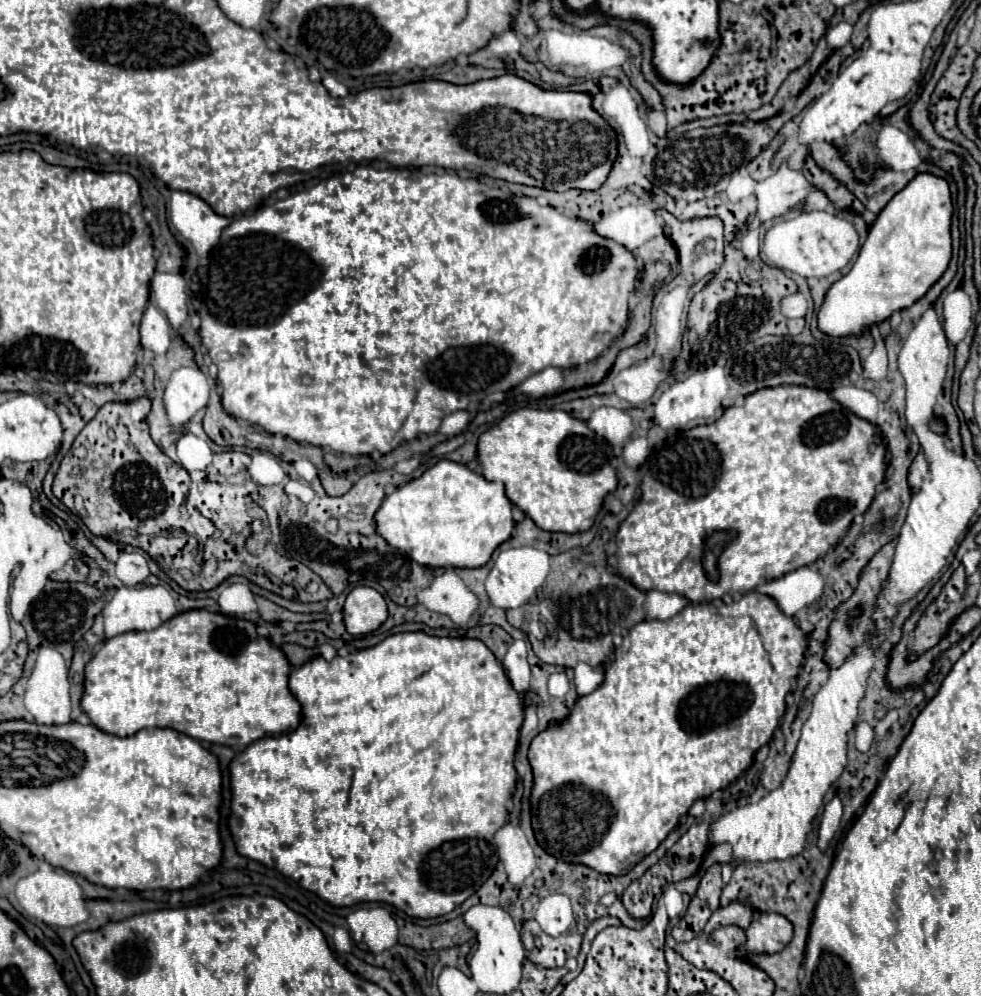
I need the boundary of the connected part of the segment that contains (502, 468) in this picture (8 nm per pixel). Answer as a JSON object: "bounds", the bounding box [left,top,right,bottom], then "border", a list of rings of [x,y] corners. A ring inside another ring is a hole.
{"bounds":[477,408,617,534],"border":[[[519,408],[511,412],[479,436],[477,460],[481,464],[481,474],[491,482],[501,482],[511,504],[521,508],[541,530],[549,532],[577,534],[589,530],[601,510],[603,498],[617,488],[613,448],[589,430],[583,420],[577,420],[563,410]]]}

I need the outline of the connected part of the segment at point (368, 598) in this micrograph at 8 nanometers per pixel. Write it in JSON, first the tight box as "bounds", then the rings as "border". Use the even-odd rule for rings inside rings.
{"bounds":[343,586,387,636],"border":[[[367,586],[353,588],[343,606],[343,620],[353,636],[377,630],[387,620],[385,598]]]}

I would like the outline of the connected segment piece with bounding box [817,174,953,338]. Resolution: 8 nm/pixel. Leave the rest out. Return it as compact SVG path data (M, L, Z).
M917 174L881 210L881 214L877 216L875 224L869 230L865 244L861 246L861 252L853 268L829 288L823 306L817 314L819 330L833 338L861 336L873 324L885 322L891 314L905 310L913 306L919 298L923 298L927 290L943 276L951 260L951 214L953 214L953 206L951 206L951 194L947 182L933 174Z

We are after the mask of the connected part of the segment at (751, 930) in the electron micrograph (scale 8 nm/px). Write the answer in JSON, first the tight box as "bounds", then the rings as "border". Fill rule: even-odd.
{"bounds":[745,914,793,954],"border":[[[755,914],[745,930],[745,946],[757,954],[781,952],[793,936],[793,924],[781,914]]]}

